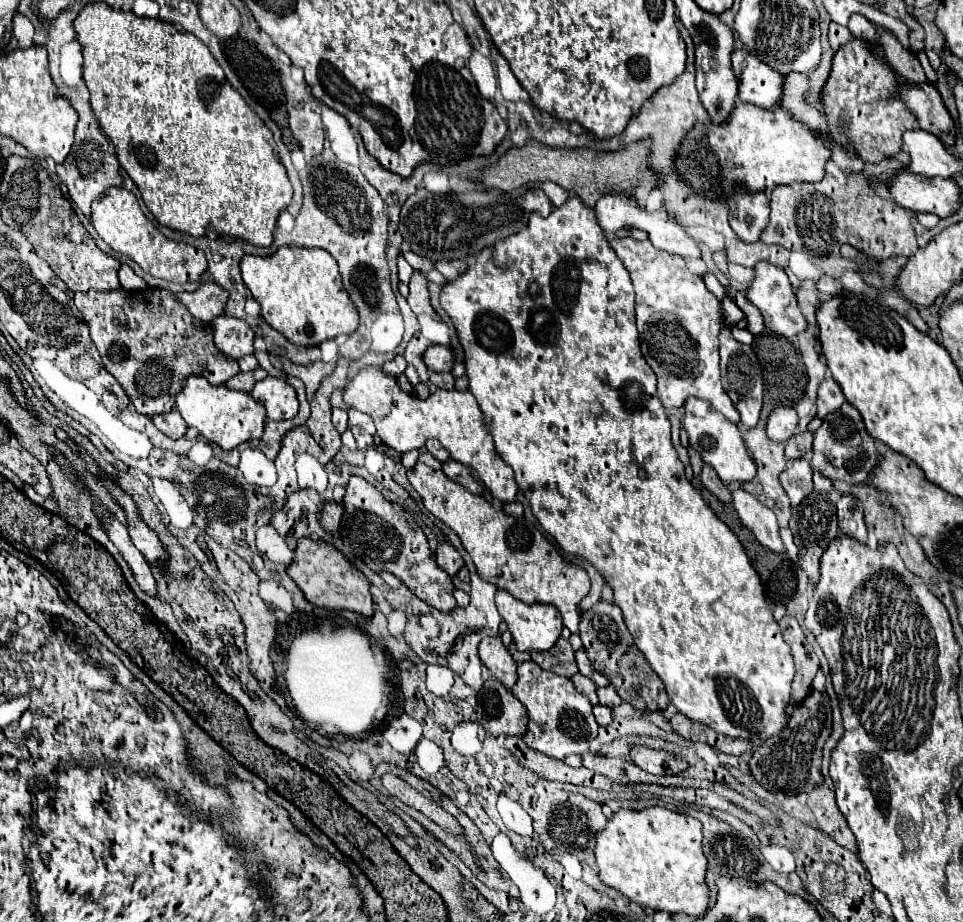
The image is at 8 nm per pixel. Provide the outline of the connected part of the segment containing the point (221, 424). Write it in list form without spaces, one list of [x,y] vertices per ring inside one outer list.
[[[190,376],[186,386],[176,396],[176,408],[190,428],[196,428],[202,438],[218,444],[222,450],[232,450],[246,440],[260,440],[264,430],[266,410],[256,404],[250,394],[228,390],[226,386],[212,386],[206,378]]]

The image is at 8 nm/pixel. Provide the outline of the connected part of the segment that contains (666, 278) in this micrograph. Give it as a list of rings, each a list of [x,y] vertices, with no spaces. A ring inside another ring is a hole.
[[[610,238],[608,244],[632,276],[640,346],[648,366],[658,376],[658,398],[664,408],[682,408],[684,400],[694,396],[708,400],[720,414],[738,424],[738,412],[722,388],[718,370],[720,300],[708,292],[704,276],[690,272],[684,258],[660,252],[648,240]]]

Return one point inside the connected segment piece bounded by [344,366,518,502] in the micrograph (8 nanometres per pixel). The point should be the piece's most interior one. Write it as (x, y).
(404, 423)

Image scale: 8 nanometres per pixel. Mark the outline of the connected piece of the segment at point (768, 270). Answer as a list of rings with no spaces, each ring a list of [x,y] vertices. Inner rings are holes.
[[[758,262],[758,266],[754,266],[754,272],[756,272],[756,278],[752,280],[752,284],[746,292],[746,298],[762,312],[764,326],[776,334],[786,336],[786,338],[792,338],[798,332],[802,332],[806,328],[806,320],[796,304],[796,296],[794,296],[794,290],[790,286],[786,272],[770,262]]]

